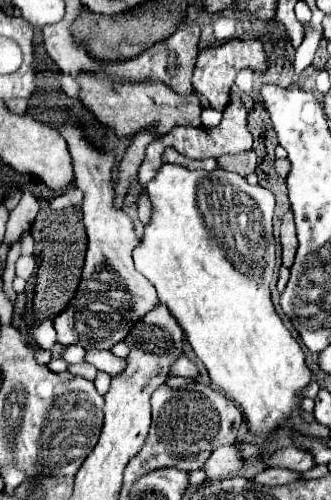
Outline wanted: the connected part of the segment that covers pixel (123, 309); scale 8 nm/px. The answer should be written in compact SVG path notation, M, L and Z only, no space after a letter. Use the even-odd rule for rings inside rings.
M64 113L64 123L58 127L58 133L66 139L68 143L68 151L72 155L72 163L74 163L74 181L76 187L84 193L84 201L82 201L82 213L84 213L84 225L86 225L86 233L88 233L88 251L86 251L86 263L84 263L84 271L82 271L82 281L78 285L78 291L74 295L74 299L68 303L66 311L62 311L56 319L54 319L54 327L58 333L58 343L60 345L82 345L84 349L110 349L114 343L122 341L130 327L142 319L142 315L146 315L150 309L154 309L158 305L158 297L156 297L156 289L154 285L136 271L134 261L132 261L132 251L138 245L138 237L134 233L132 221L124 211L116 211L112 207L112 199L114 199L114 187L112 187L112 169L116 165L116 155L114 151L104 151L96 145L92 145L88 141L88 137L82 131L82 125L70 115Z

